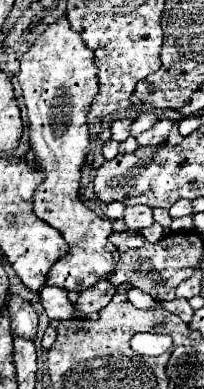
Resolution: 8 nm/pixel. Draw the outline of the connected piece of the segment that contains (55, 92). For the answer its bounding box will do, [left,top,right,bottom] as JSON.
[19,18,119,292]

